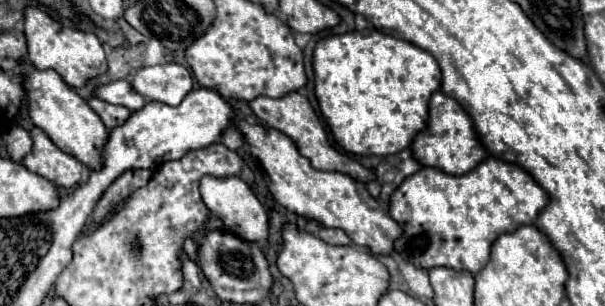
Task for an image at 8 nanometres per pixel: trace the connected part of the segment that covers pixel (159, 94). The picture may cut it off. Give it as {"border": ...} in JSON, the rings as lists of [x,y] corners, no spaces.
{"border":[[[177,63],[141,67],[133,79],[131,87],[135,93],[143,95],[147,101],[161,101],[167,105],[179,105],[193,89],[191,71]]]}

